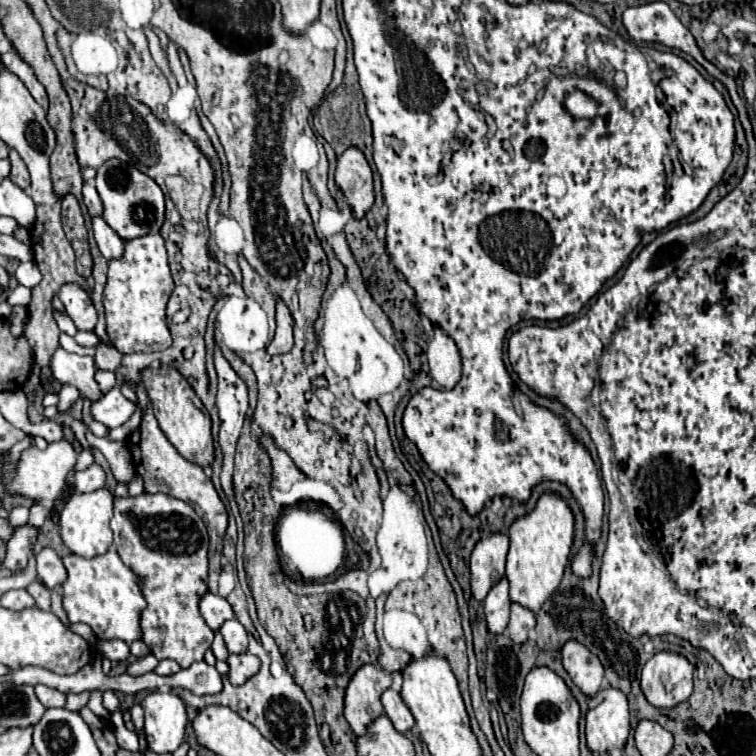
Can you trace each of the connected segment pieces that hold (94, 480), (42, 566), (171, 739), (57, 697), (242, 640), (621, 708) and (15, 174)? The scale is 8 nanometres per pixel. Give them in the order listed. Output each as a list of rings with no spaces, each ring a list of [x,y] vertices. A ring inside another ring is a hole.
[[[91,464],[87,470],[75,474],[75,490],[77,492],[95,492],[105,486],[105,472],[99,464]]]
[[[43,548],[37,554],[37,572],[47,588],[55,588],[57,584],[63,584],[67,578],[67,570],[53,548]]]
[[[171,690],[151,692],[143,700],[145,710],[145,738],[151,752],[175,752],[183,742],[187,712],[183,700]]]
[[[39,684],[39,686],[35,686],[35,694],[45,708],[63,708],[65,706],[65,694],[59,690]]]
[[[231,618],[231,620],[223,622],[219,632],[221,632],[229,652],[233,652],[233,654],[247,652],[247,632],[245,632],[243,624],[237,618]]]
[[[607,688],[607,696],[599,706],[589,706],[587,716],[585,716],[585,738],[587,738],[587,748],[593,754],[605,754],[611,752],[613,748],[623,748],[629,738],[629,708],[627,708],[627,698],[621,690]]]
[[[11,150],[9,152],[9,160],[11,160],[11,174],[9,174],[9,178],[13,180],[13,184],[17,184],[23,190],[29,188],[29,172],[27,172],[27,166],[21,160],[21,156],[15,150]]]

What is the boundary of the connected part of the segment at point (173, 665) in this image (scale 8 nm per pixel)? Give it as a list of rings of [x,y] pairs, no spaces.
[[[161,660],[153,672],[159,674],[159,676],[169,676],[169,674],[175,674],[177,670],[179,670],[177,662],[173,662],[173,660]]]

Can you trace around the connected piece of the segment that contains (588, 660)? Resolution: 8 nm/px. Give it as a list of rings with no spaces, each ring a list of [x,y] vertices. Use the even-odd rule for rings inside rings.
[[[567,642],[561,650],[561,662],[573,684],[585,694],[595,696],[603,682],[603,666],[583,644]]]

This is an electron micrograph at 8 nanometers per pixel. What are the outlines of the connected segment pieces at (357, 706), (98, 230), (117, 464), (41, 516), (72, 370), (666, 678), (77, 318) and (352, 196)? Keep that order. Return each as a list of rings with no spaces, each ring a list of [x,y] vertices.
[[[363,664],[349,680],[345,688],[345,720],[357,736],[363,736],[371,718],[383,714],[381,694],[391,686],[393,678],[383,668]]]
[[[93,216],[91,218],[91,226],[93,226],[95,242],[97,242],[101,254],[105,256],[105,260],[119,258],[119,254],[123,254],[125,242],[107,226],[107,222],[103,222],[101,216]]]
[[[87,431],[86,439],[91,447],[101,450],[101,454],[107,458],[117,482],[127,484],[135,476],[135,468],[131,466],[131,454],[125,442],[113,442],[109,438],[99,438],[91,431]]]
[[[35,502],[35,504],[31,506],[31,516],[29,516],[29,524],[31,524],[31,526],[35,526],[35,528],[41,528],[47,516],[49,516],[49,510],[47,510],[45,506],[41,506],[39,502]]]
[[[57,348],[51,356],[51,372],[57,382],[75,386],[91,402],[95,402],[95,398],[103,396],[93,378],[95,362],[91,356],[79,356],[79,354],[71,354],[63,348]]]
[[[659,652],[641,672],[641,690],[655,708],[673,708],[693,692],[693,666],[687,658]]]
[[[65,282],[59,290],[59,300],[63,302],[65,312],[75,322],[77,330],[93,332],[93,328],[97,324],[97,310],[91,302],[91,296],[87,294],[87,290],[81,284]]]
[[[345,150],[337,158],[335,184],[343,192],[353,210],[353,218],[361,220],[373,206],[373,174],[361,150]]]

